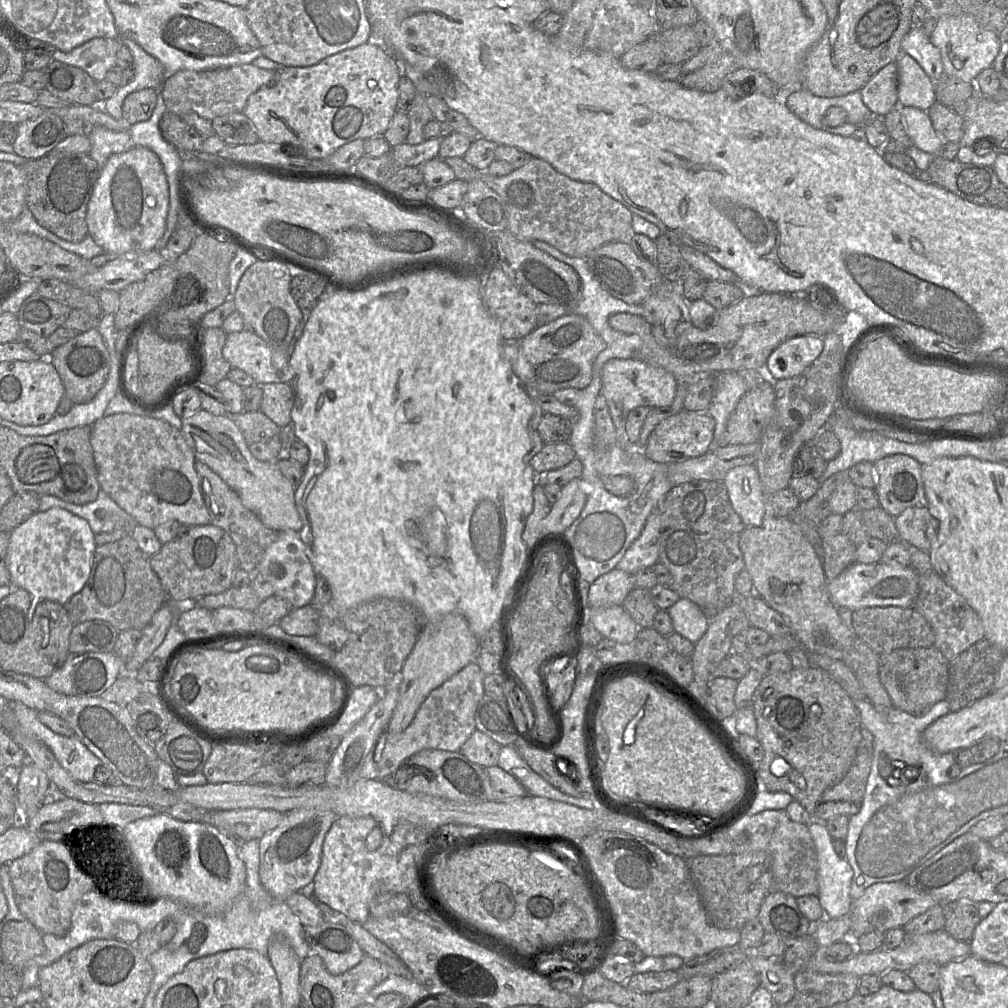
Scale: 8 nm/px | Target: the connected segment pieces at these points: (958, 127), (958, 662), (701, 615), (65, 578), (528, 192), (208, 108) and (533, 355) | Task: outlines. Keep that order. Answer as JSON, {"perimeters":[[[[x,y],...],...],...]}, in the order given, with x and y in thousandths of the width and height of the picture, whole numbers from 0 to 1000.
{"perimeters":[[[[928,101],[920,110],[929,132],[938,141],[952,142],[955,136],[955,115],[945,107]]],[[[974,634],[941,656],[938,694],[941,698],[942,706],[949,706],[984,687],[988,670],[998,647],[981,635]]],[[[675,593],[661,606],[666,613],[669,627],[688,639],[696,633],[704,617],[702,609],[682,593]]],[[[55,502],[43,508],[37,507],[9,529],[9,539],[7,543],[5,560],[9,567],[10,580],[13,581],[13,583],[21,583],[28,586],[37,595],[45,594],[63,600],[73,589],[77,588],[85,579],[90,567],[91,556],[95,543],[96,541],[93,536],[93,529],[90,526],[88,519],[83,514],[80,514],[64,505]]],[[[444,156],[439,159],[450,169],[452,178],[463,181],[477,179],[497,195],[504,211],[503,228],[518,238],[540,239],[563,254],[582,256],[586,250],[601,241],[624,241],[631,232],[627,225],[628,211],[623,206],[599,191],[591,183],[566,178],[536,157],[528,156],[520,165],[497,176],[490,176],[483,169],[471,167],[459,156]]],[[[251,63],[204,70],[179,69],[164,77],[159,92],[166,110],[177,115],[194,112],[209,120],[216,115],[241,111],[248,94],[269,83],[274,75],[275,69],[260,68]]],[[[570,311],[563,312],[541,321],[532,324],[527,330],[516,337],[520,354],[526,360],[529,367],[527,380],[521,381],[532,392],[549,391],[559,385],[581,385],[587,377],[588,360],[593,351],[600,346],[601,341],[596,333],[589,327],[581,315]]]]}

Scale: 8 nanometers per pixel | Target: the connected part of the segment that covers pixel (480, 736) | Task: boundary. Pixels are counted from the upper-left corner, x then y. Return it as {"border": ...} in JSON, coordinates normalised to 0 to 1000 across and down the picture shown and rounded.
{"border":[[[471,724],[457,740],[455,746],[478,761],[493,759],[497,740],[481,727]]]}

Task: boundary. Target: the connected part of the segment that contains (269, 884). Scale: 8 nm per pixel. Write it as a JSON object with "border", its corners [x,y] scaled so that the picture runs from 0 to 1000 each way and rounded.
{"border":[[[299,802],[282,807],[279,816],[257,833],[257,872],[262,882],[273,892],[284,892],[295,885],[306,883],[317,859],[321,831],[335,810],[329,805]]]}

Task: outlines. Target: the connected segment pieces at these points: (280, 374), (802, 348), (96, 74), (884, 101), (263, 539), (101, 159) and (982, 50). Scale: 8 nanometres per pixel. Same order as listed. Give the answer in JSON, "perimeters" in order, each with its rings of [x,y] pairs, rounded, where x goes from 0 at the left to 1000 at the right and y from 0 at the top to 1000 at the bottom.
{"perimeters":[[[[247,327],[226,330],[221,344],[221,353],[228,360],[229,365],[236,365],[251,374],[254,381],[288,380],[292,374],[292,367],[287,360],[283,346],[276,346],[265,340],[259,334]]],[[[797,332],[781,336],[762,354],[760,365],[766,377],[795,371],[815,349],[817,333]]],[[[103,37],[92,38],[68,52],[56,49],[53,60],[80,67],[95,80],[105,78],[106,71],[115,65],[115,55],[120,40]]],[[[884,62],[874,67],[854,88],[857,103],[867,115],[877,115],[891,106],[891,65]]],[[[193,457],[193,466],[198,475],[198,483],[209,520],[221,525],[231,536],[237,557],[237,563],[252,569],[262,547],[276,534],[277,527],[265,524],[257,513],[244,504],[237,491],[229,485],[212,467],[199,457]]],[[[97,125],[93,126],[87,136],[90,141],[88,155],[96,161],[99,170],[110,154],[124,151],[133,146],[127,130],[111,130]]],[[[934,16],[923,36],[925,44],[933,51],[936,70],[938,74],[956,81],[966,81],[970,73],[976,68],[984,66],[992,50],[991,36],[986,32],[974,28],[963,16]]]]}

